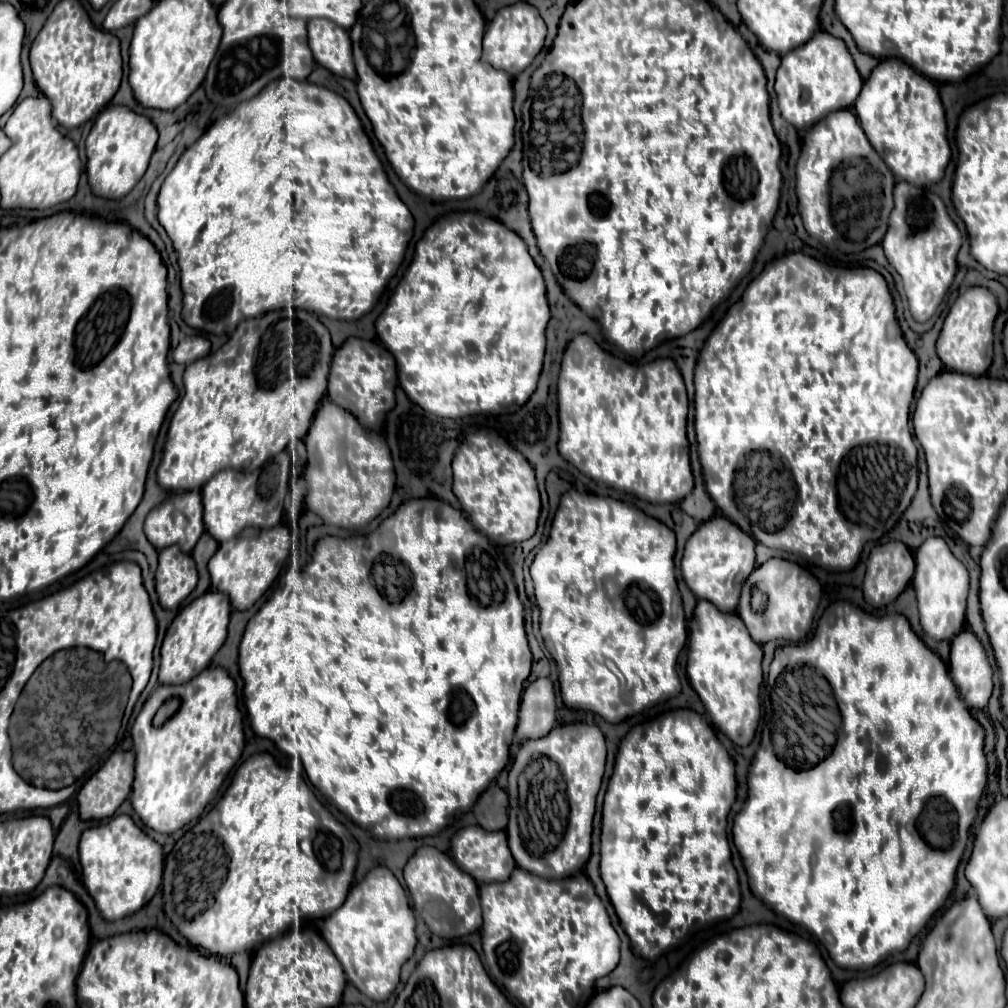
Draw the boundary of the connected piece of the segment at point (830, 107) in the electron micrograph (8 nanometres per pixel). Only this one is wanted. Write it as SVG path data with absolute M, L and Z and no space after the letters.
M818 30L818 34L814 34L806 46L790 50L790 54L780 60L780 68L776 72L778 108L790 124L794 124L798 130L806 130L834 110L850 108L858 98L862 82L864 80L856 70L854 58L850 58L850 50L846 50L846 42Z

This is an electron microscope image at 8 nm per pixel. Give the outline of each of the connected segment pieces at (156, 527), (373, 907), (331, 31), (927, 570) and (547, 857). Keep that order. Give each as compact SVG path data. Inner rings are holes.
M190 490L190 492L180 492L180 494L172 494L168 500L164 500L160 506L156 506L144 524L144 532L146 538L154 544L156 550L162 550L166 546L180 546L180 550L192 552L194 544L198 542L200 534L204 532L204 522L202 522L202 496L198 490Z
M376 866L366 872L362 882L356 882L346 896L346 902L334 910L334 914L326 916L322 922L322 938L330 944L336 958L342 962L346 978L368 998L386 1000L398 984L400 966L412 956L416 946L416 918L408 904L406 892L402 890L396 876L386 866Z
M312 18L308 20L308 42L318 64L334 74L356 78L348 30L326 18Z
M928 536L916 550L916 572L912 586L918 600L920 624L928 636L934 640L950 640L964 626L966 612L966 594L968 594L968 570L966 566L948 550L946 542L940 536Z
M570 722L560 724L550 734L526 740L514 758L514 766L508 778L508 846L516 864L542 878L566 878L578 874L590 856L590 836L592 836L592 816L596 806L596 794L602 786L606 766L606 744L598 724Z

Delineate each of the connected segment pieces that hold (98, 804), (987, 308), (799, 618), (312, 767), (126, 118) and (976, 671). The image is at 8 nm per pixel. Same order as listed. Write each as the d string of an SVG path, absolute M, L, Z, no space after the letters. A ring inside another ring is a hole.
M116 750L112 752L106 762L84 782L84 786L78 792L78 804L80 804L80 816L90 820L90 818L110 818L116 808L126 800L126 796L132 790L134 782L134 752L132 750Z
M970 286L952 302L936 342L936 350L944 368L974 376L982 376L988 370L992 362L992 340L994 340L992 324L996 314L998 314L996 298L984 286Z
M770 558L762 566L756 567L744 582L741 589L741 596L738 602L738 616L744 620L750 636L764 644L768 640L784 638L784 640L800 640L806 636L806 632L812 626L814 612L818 608L820 600L820 582L814 574L810 574L804 566L782 560L782 558ZM758 586L761 592L768 596L766 610L754 610L752 608L752 588Z
M414 498L400 504L398 510L388 516L372 536L364 538L364 542L362 536L320 538L314 546L310 562L302 570L288 570L282 576L282 582L278 578L272 598L268 598L246 624L239 646L238 666L240 676L244 678L244 698L246 710L250 708L252 730L258 736L270 738L282 752L300 750L304 771L313 787L328 796L346 816L352 818L354 824L366 828L376 838L402 840L438 834L448 824L448 816L460 808L464 808L464 812L470 810L476 798L508 762L508 748L518 722L518 704L524 688L522 684L530 674L532 654L524 632L524 606L518 598L516 584L508 584L510 568L504 560L500 560L498 552L488 552L486 544L488 540L482 538L474 526L470 526L470 520L448 502L438 498ZM382 534L390 534L390 550L396 552L398 584L394 594L398 598L394 598L394 602L386 600L372 582L372 564L374 556L380 552L378 536ZM292 738L298 738L300 746Z
M108 104L94 120L94 126L86 138L86 172L92 192L104 198L120 198L128 194L146 172L156 140L158 132L150 118L132 112L128 106Z
M964 628L954 638L950 652L950 676L958 688L960 698L970 708L986 708L992 694L992 668L986 658L986 650L978 636Z

